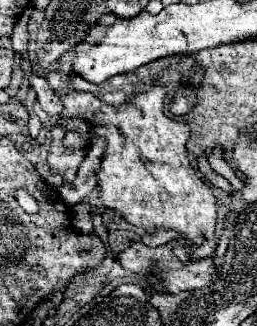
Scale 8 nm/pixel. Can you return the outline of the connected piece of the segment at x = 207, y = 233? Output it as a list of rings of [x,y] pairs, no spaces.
[[[74,44],[70,50],[62,52],[56,60],[56,70],[46,72],[46,80],[52,90],[62,100],[62,114],[58,126],[66,130],[64,146],[68,150],[82,150],[94,142],[94,138],[104,138],[106,150],[100,158],[98,196],[102,206],[112,208],[122,214],[130,224],[142,226],[146,232],[154,228],[172,228],[186,234],[186,240],[196,244],[196,250],[176,248],[178,260],[186,262],[192,258],[206,258],[214,254],[214,226],[216,226],[216,196],[208,182],[204,182],[192,170],[186,156],[186,140],[190,138],[190,126],[186,122],[176,122],[164,114],[164,86],[150,86],[142,94],[134,94],[128,102],[112,106],[96,98],[92,92],[78,92],[70,86],[72,60],[76,52]]]

